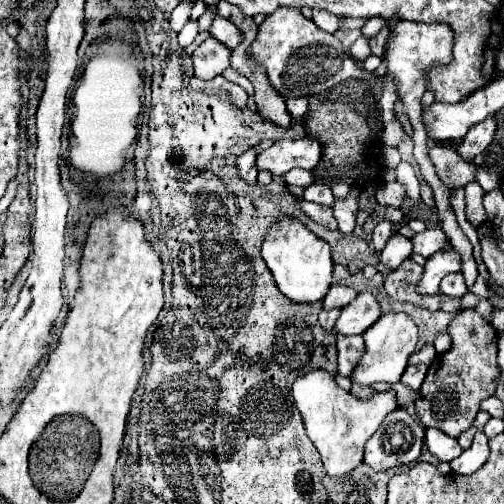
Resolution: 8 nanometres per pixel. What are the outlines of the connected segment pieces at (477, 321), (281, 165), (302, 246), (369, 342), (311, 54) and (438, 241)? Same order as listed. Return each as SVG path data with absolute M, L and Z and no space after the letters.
M461 310L447 326L447 334L451 336L451 348L439 354L429 366L421 398L415 400L415 414L425 428L437 428L457 438L473 424L481 400L495 394L499 380L497 332L475 310Z
M299 138L299 140L277 140L271 148L263 150L259 156L257 156L257 168L259 170L269 170L271 174L285 174L293 168L303 168L303 170L313 170L323 158L323 144L319 140L313 140L313 138Z
M293 218L279 220L263 242L263 258L271 270L275 284L291 302L319 302L325 298L333 280L333 260L329 244L311 234Z
M387 312L381 316L381 320L377 320L371 328L367 328L363 332L365 338L365 356L361 358L361 362L355 366L351 380L363 384L363 386L373 386L375 382L399 382L409 356L415 352L417 346L417 324L413 322L413 318L405 312Z
M283 6L265 18L249 54L267 70L269 82L285 98L313 96L347 78L371 78L371 74L361 70L353 58L345 54L341 42L333 34L317 28L301 10L289 6Z
M433 226L423 230L421 234L415 234L411 238L411 244L413 244L413 254L423 254L425 258L431 258L441 248L441 244L445 244L445 234L439 226Z

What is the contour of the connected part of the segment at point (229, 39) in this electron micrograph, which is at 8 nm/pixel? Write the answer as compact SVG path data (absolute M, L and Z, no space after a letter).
M215 16L209 32L211 32L211 36L213 36L215 40L219 40L221 44L225 44L225 46L231 48L231 50L241 42L241 32L239 32L229 20L219 18L219 16Z

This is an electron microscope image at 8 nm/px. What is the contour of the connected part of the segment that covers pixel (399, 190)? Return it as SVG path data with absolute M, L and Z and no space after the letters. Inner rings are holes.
M389 182L389 184L381 184L377 190L377 202L383 206L403 206L405 202L405 186L401 182Z

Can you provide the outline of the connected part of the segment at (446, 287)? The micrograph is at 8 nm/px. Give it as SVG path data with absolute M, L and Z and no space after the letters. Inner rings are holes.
M455 272L455 274L449 274L441 280L441 292L455 298L455 296L463 296L467 294L467 286L465 286L465 280L463 280L463 274L461 272Z

